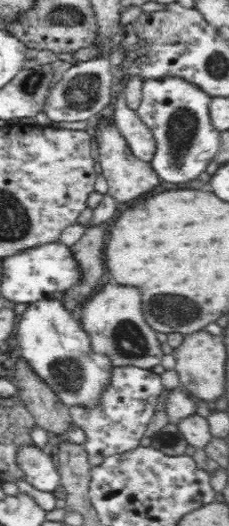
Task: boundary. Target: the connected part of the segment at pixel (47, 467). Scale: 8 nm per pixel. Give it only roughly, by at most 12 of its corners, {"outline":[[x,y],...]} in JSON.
{"outline":[[41,443],[23,445],[17,464],[37,490],[54,493],[61,477]]}

